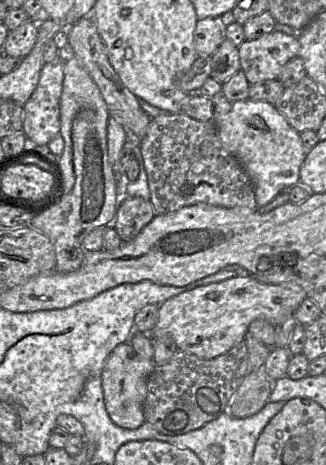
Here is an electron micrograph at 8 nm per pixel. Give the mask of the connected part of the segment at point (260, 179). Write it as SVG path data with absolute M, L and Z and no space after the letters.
M235 101L229 113L213 119L223 148L243 167L254 186L256 204L263 207L281 191L299 184L300 168L308 154L300 133L266 101Z

